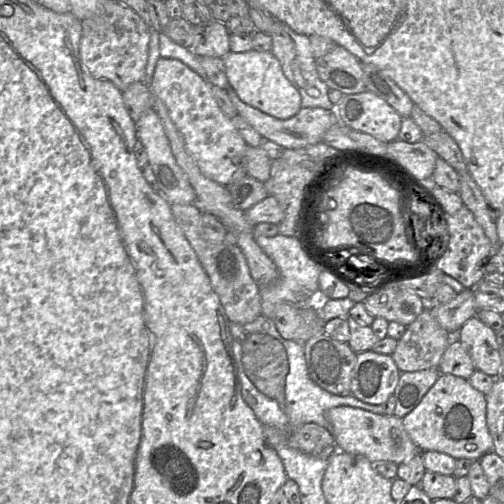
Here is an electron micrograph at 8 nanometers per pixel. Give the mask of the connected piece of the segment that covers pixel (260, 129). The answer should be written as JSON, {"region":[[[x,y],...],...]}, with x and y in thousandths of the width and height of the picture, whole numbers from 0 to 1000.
{"region":[[[458,173],[448,179],[472,226],[492,246],[496,246],[522,274],[546,282],[567,296],[593,296],[639,282],[647,260],[673,242],[667,218],[649,218],[635,212],[597,214],[581,232],[556,238],[484,204]]]}

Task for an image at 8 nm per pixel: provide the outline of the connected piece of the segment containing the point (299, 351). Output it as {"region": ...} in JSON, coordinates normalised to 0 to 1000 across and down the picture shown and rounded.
{"region":[[[518,623],[488,643],[458,641],[454,659],[480,790],[522,845],[625,839],[657,859],[647,817],[671,806],[694,806],[764,823],[760,802],[724,800],[698,782],[665,784],[623,760],[611,742],[601,681],[562,671],[538,631]]]}

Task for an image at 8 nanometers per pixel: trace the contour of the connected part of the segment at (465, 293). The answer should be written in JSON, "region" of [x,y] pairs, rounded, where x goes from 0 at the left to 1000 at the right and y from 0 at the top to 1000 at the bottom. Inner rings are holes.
{"region":[[[921,573],[891,599],[849,605],[869,641],[893,663],[907,663],[915,647],[948,619],[935,573]]]}

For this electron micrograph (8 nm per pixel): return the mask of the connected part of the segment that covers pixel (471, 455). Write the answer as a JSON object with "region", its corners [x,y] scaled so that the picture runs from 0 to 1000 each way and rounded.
{"region":[[[873,742],[863,762],[841,784],[833,800],[813,819],[810,819],[804,827],[800,827],[798,835],[806,857],[813,865],[815,873],[827,885],[831,897],[865,895],[887,901],[899,907],[901,911],[925,909],[937,915],[950,915],[958,903],[962,903],[972,895],[978,895],[978,871],[974,859],[970,857],[964,837],[964,784],[942,772],[929,758],[927,752],[921,752],[917,748],[909,748],[895,742]]]}

